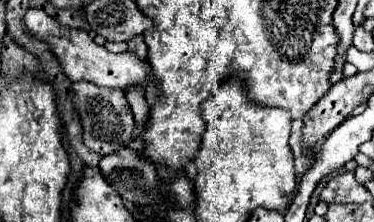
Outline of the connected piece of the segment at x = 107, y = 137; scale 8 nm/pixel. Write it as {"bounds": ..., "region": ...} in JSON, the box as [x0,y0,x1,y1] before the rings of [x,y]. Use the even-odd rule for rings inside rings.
{"bounds":[73,82,135,156],"region":[[[73,82],[73,110],[77,112],[81,126],[83,126],[83,142],[87,148],[91,148],[93,152],[105,156],[111,154],[115,150],[119,150],[123,144],[133,140],[133,130],[135,130],[135,122],[133,122],[133,114],[131,114],[131,106],[125,100],[125,94],[121,90],[115,88],[103,88],[91,82]]]}

